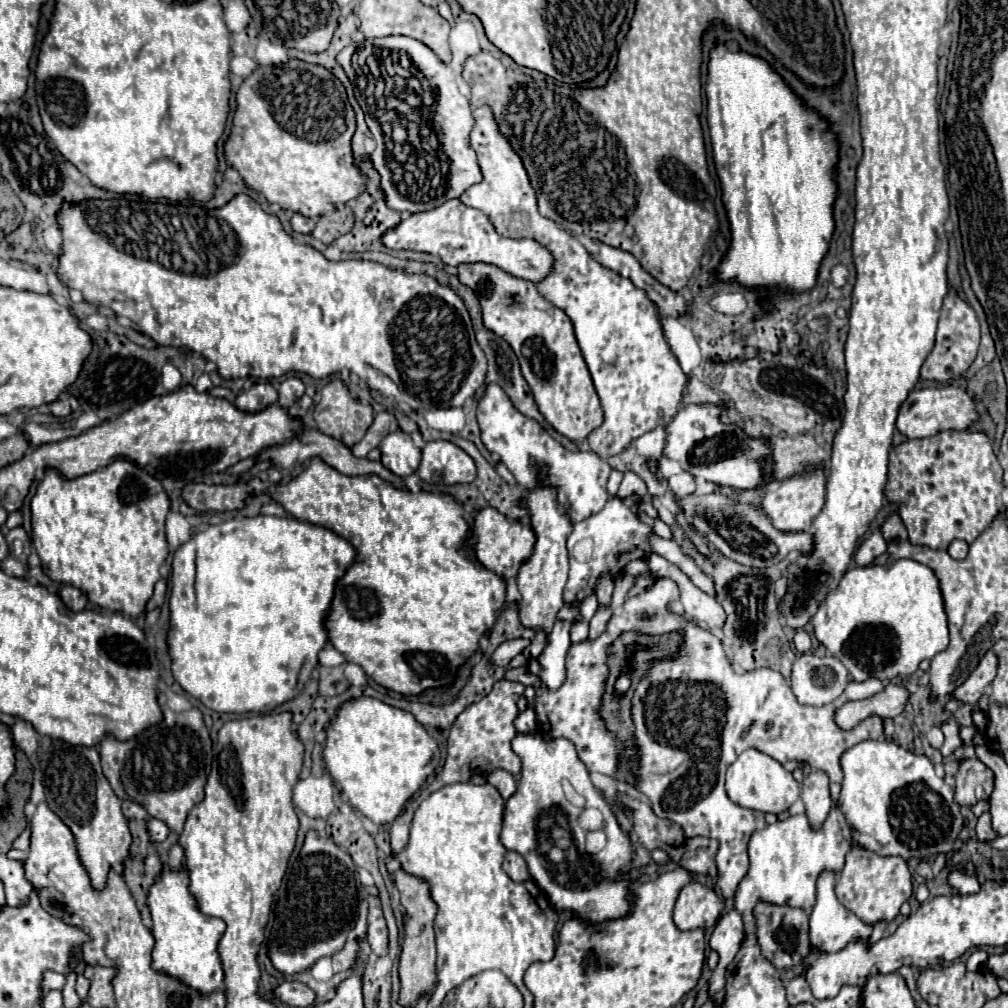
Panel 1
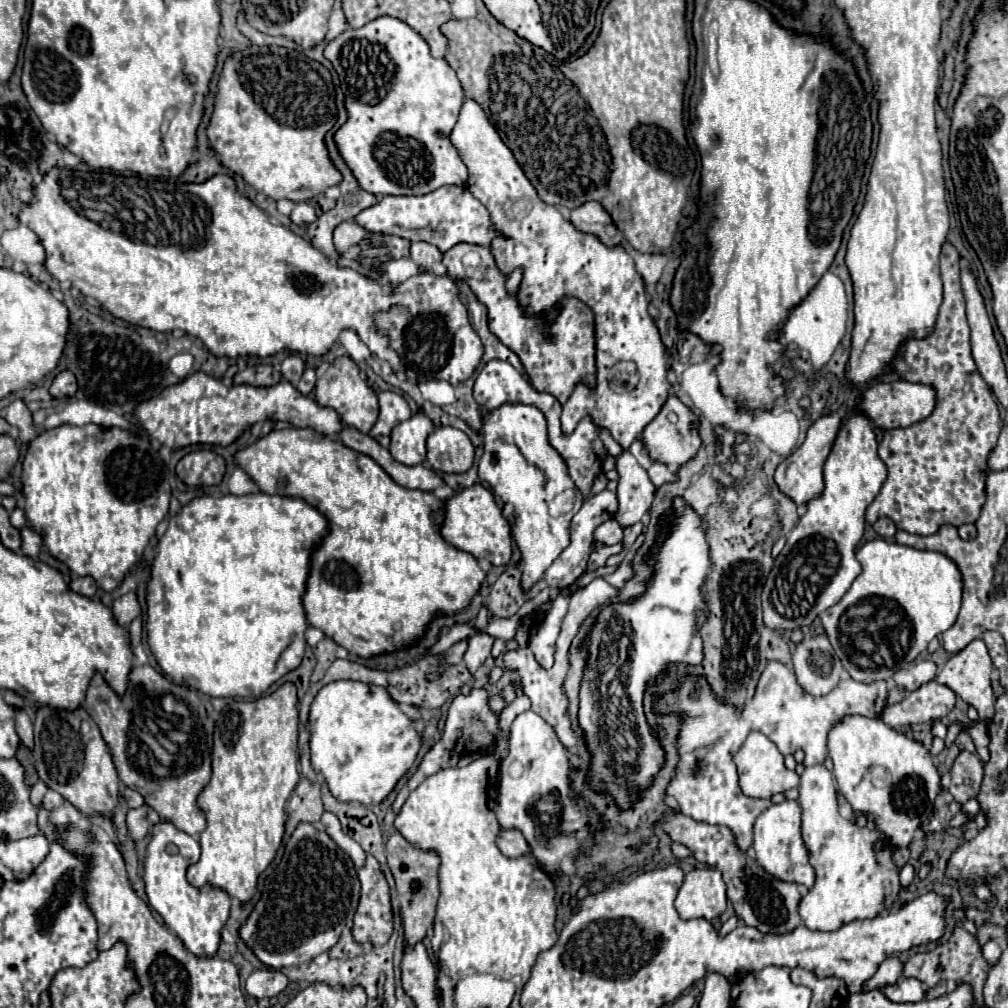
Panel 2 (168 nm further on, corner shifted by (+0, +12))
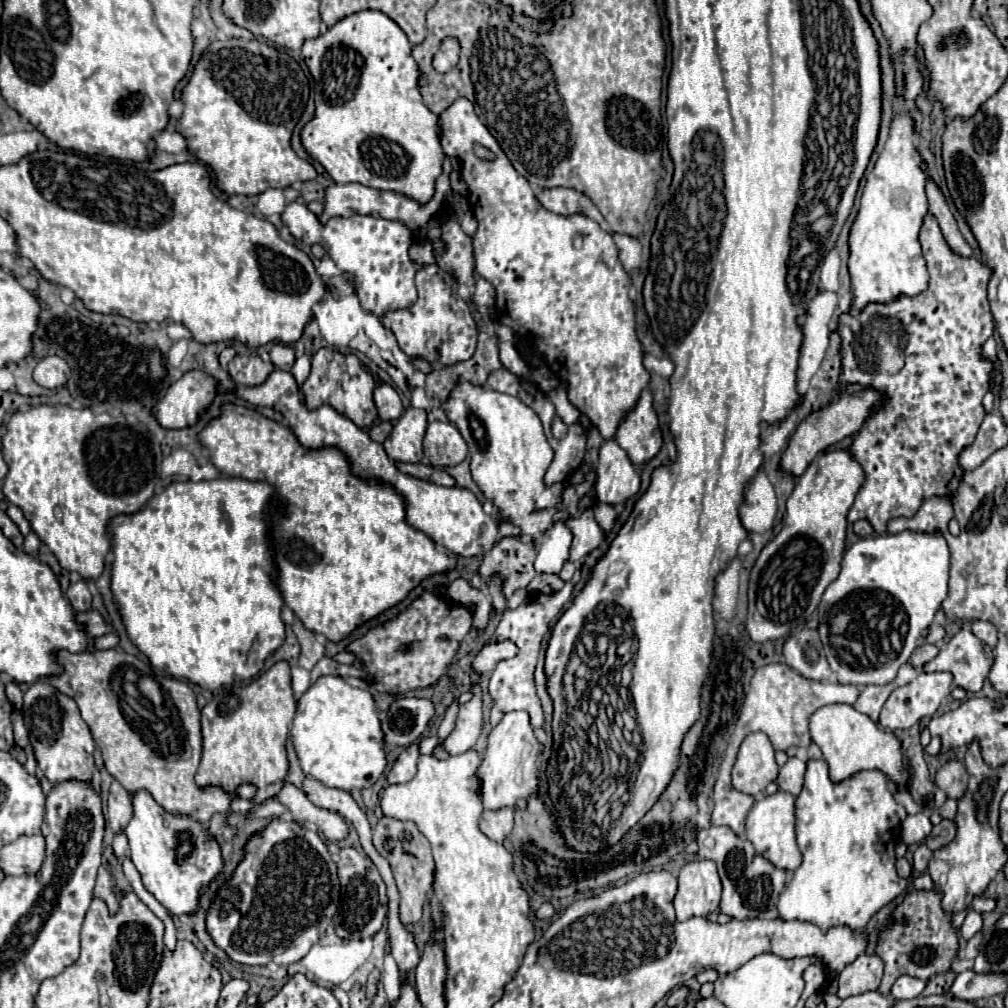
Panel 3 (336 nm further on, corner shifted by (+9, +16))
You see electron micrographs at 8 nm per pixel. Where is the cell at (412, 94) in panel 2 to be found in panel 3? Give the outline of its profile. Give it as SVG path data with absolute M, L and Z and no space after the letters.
M375 10L345 16L325 34L305 40L301 56L315 80L315 116L303 126L301 144L335 182L359 182L427 204L435 194L435 180L441 174L445 154L437 138L437 114L423 104L419 94L419 70L411 48L405 32L389 16Z

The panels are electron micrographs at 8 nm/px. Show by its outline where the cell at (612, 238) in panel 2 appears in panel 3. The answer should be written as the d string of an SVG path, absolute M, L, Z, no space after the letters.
M543 188L537 194L537 200L541 202L543 208L555 212L555 214L577 214L583 212L579 208L579 200L581 194L577 194L573 188Z

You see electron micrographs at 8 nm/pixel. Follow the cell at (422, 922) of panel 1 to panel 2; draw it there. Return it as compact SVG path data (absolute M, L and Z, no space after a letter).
M398 832L392 834L386 842L386 858L388 866L396 880L396 892L400 900L400 912L404 920L404 936L406 944L418 944L422 942L434 922L434 910L438 902L438 854L436 852L422 852L414 846L410 846Z

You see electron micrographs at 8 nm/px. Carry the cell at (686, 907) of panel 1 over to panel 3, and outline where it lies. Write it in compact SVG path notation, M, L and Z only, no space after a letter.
M693 860L681 868L675 896L677 920L707 916L719 908L721 880L713 860Z

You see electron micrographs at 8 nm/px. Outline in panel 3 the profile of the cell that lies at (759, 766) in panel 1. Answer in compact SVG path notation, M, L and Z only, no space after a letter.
M763 732L749 734L741 744L733 766L733 786L743 794L757 796L769 782L777 780L777 774L779 766L769 738Z

